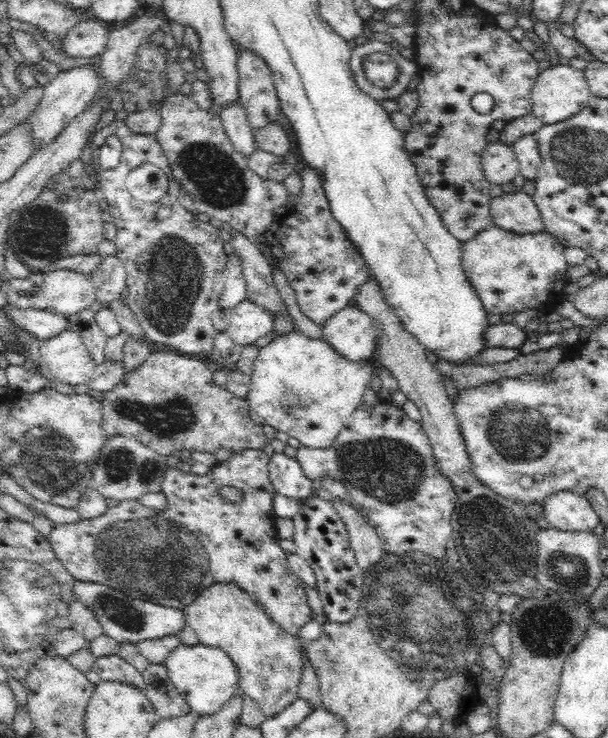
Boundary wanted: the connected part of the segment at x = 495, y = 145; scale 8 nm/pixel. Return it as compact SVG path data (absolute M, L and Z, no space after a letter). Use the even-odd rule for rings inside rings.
M500 141L487 143L481 156L481 167L489 183L506 184L519 173L519 164L510 145Z

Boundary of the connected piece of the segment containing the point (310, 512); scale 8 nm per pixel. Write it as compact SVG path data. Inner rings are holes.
M317 494L301 500L300 510L292 518L297 553L314 569L317 590L324 615L332 622L348 622L356 616L365 573L355 559L346 528L330 501Z

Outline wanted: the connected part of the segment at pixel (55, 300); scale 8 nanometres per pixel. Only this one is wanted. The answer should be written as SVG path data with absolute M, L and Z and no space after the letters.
M53 270L45 273L40 287L49 302L47 308L68 317L88 309L97 300L96 289L87 275L73 270Z

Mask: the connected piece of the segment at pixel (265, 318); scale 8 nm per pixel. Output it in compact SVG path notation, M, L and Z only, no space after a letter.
M246 299L232 308L224 309L224 314L230 338L243 347L254 344L274 328L272 315Z

